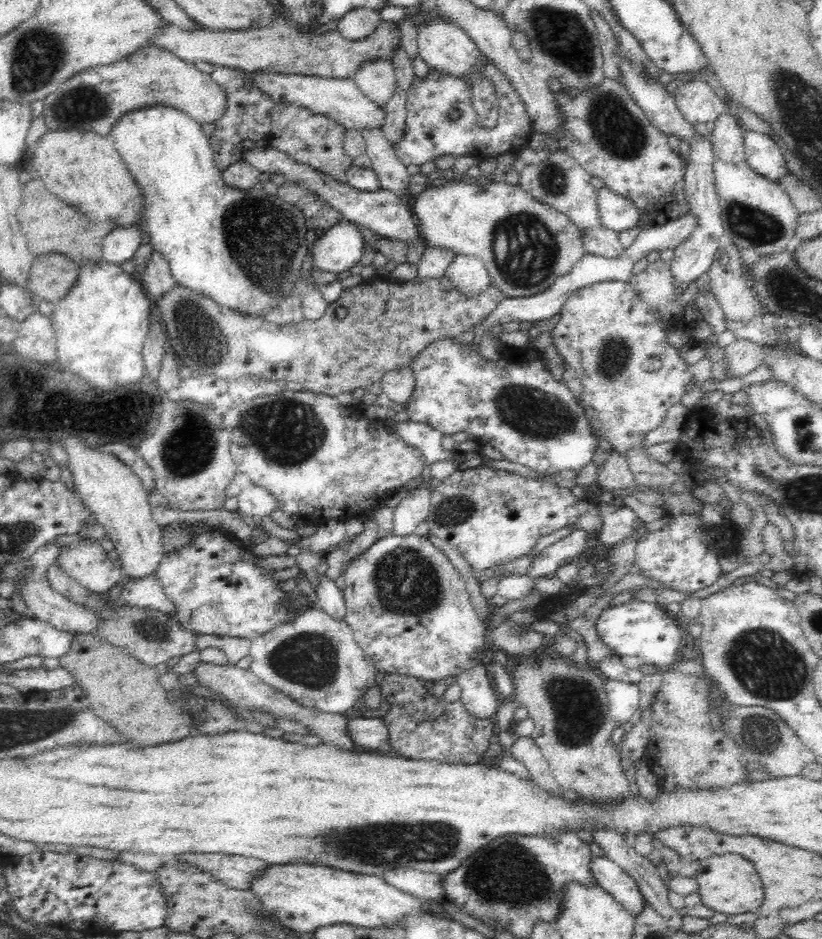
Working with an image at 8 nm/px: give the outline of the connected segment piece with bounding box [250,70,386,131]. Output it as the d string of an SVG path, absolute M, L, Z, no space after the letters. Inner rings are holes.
M268 70L252 72L250 77L252 77L256 87L260 87L260 90L272 97L277 107L282 103L294 103L297 106L308 108L314 114L328 116L332 121L339 123L347 130L381 129L386 119L385 106L379 106L368 99L351 78L276 74Z

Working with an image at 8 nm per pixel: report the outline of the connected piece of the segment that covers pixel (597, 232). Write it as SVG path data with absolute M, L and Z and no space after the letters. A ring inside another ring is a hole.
M594 226L580 232L582 243L587 254L616 259L627 252L620 243L618 233L604 226Z

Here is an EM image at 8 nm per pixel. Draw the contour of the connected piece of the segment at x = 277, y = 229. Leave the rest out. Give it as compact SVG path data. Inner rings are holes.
M156 104L156 106L142 107L136 112L128 112L128 114L124 114L124 118L120 118L114 124L112 136L116 140L114 144L116 144L118 154L122 157L124 165L128 167L132 179L134 179L142 193L144 207L143 226L146 226L150 233L150 243L154 251L160 252L168 259L168 265L170 265L170 271L172 271L172 277L174 277L176 285L182 285L196 291L196 293L208 295L216 305L254 317L262 317L269 308L285 300L288 294L291 293L292 285L295 285L301 275L302 263L308 256L308 240L306 236L309 233L309 228L305 225L305 218L301 210L284 202L277 194L264 192L260 186L249 190L237 190L226 186L223 182L222 172L215 166L209 138L204 135L202 125L192 121L188 114L184 114L172 106Z

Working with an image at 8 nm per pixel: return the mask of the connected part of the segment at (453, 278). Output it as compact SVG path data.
M457 255L449 264L445 277L466 296L478 296L491 286L488 269L477 257Z

